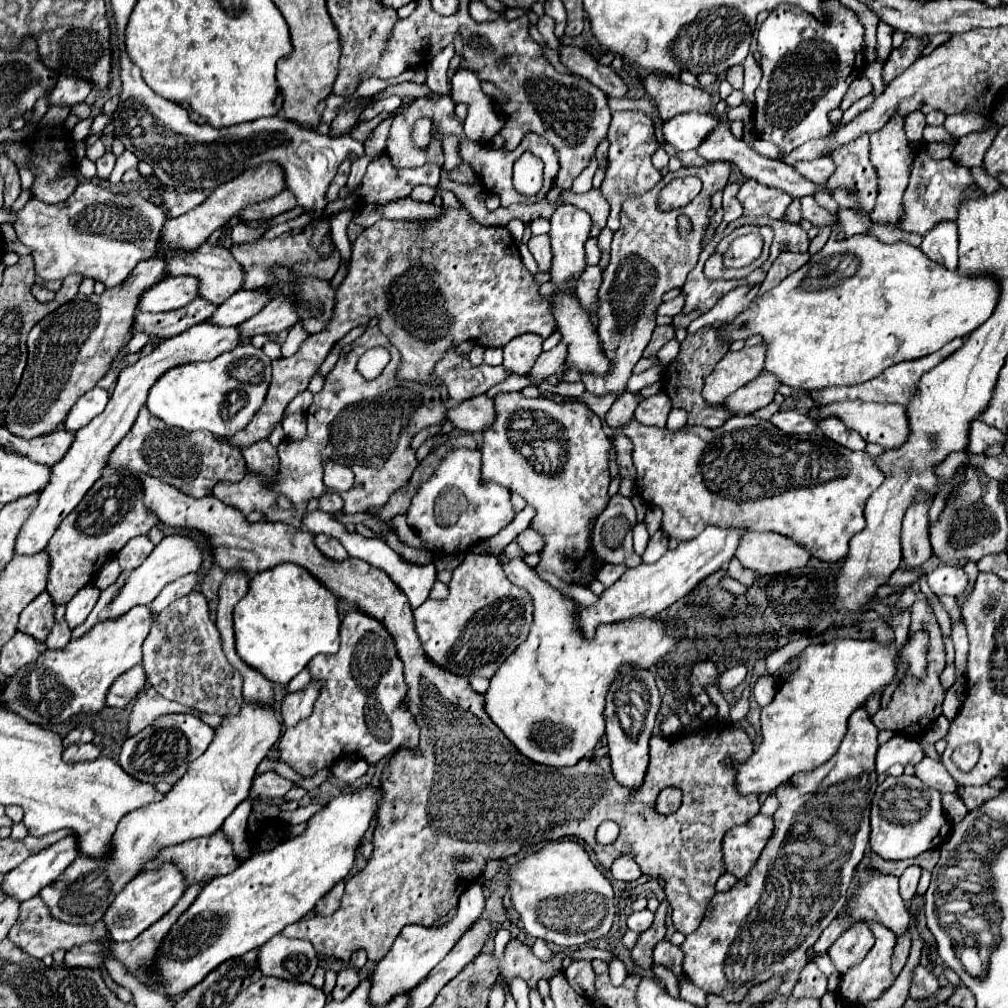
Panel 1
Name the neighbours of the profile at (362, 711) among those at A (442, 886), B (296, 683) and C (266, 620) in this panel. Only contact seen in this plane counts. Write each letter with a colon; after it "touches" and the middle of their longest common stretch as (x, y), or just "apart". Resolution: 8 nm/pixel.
A: touches (403, 675)
B: touches (310, 673)
C: touches (327, 654)

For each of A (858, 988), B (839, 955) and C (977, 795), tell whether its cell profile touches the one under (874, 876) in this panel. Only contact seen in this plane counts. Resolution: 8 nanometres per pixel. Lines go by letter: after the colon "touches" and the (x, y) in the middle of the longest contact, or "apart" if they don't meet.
A: touches (883, 925)
B: touches (842, 933)
C: apart

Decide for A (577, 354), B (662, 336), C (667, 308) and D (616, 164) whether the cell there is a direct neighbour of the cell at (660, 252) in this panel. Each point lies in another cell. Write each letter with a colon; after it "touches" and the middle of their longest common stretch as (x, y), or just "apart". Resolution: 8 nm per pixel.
A: touches (605, 357)
B: touches (649, 340)
C: touches (656, 309)
D: touches (632, 195)

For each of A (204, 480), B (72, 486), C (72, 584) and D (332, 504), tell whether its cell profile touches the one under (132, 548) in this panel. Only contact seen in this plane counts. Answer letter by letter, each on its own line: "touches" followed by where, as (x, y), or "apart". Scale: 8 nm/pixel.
A: apart
B: apart
C: touches (129, 541)
D: apart

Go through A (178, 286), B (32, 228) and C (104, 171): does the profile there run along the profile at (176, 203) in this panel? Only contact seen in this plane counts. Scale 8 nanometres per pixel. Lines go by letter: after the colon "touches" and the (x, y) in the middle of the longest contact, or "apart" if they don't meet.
A: apart
B: touches (166, 210)
C: apart

